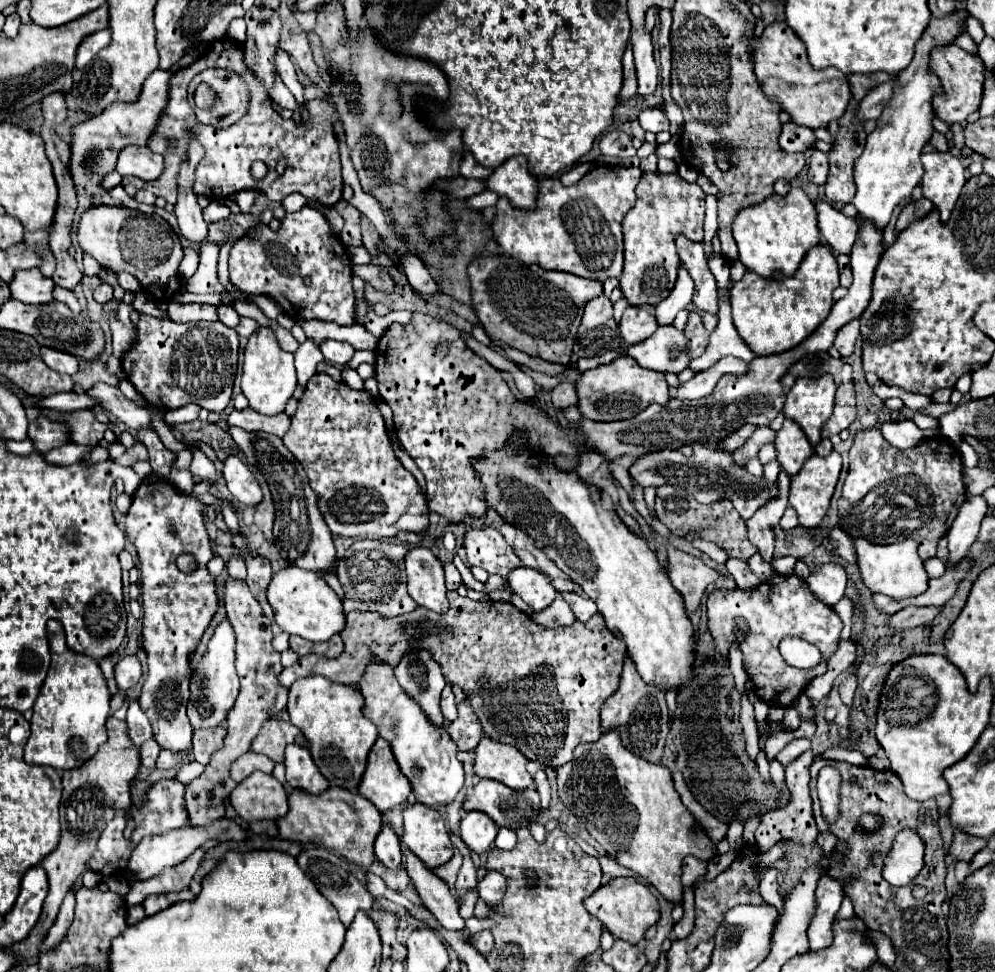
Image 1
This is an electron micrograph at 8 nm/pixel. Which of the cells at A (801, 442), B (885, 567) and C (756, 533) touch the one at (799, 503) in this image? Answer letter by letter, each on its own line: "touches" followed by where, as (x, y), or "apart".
A: touches (802, 464)
B: apart
C: touches (789, 490)

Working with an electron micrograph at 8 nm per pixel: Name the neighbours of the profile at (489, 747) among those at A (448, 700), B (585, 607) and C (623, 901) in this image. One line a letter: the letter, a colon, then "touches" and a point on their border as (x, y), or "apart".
A: apart
B: apart
C: apart

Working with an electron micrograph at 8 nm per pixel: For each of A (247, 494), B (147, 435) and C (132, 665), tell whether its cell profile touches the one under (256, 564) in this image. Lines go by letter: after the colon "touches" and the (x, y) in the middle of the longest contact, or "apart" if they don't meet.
A: apart
B: apart
C: apart

